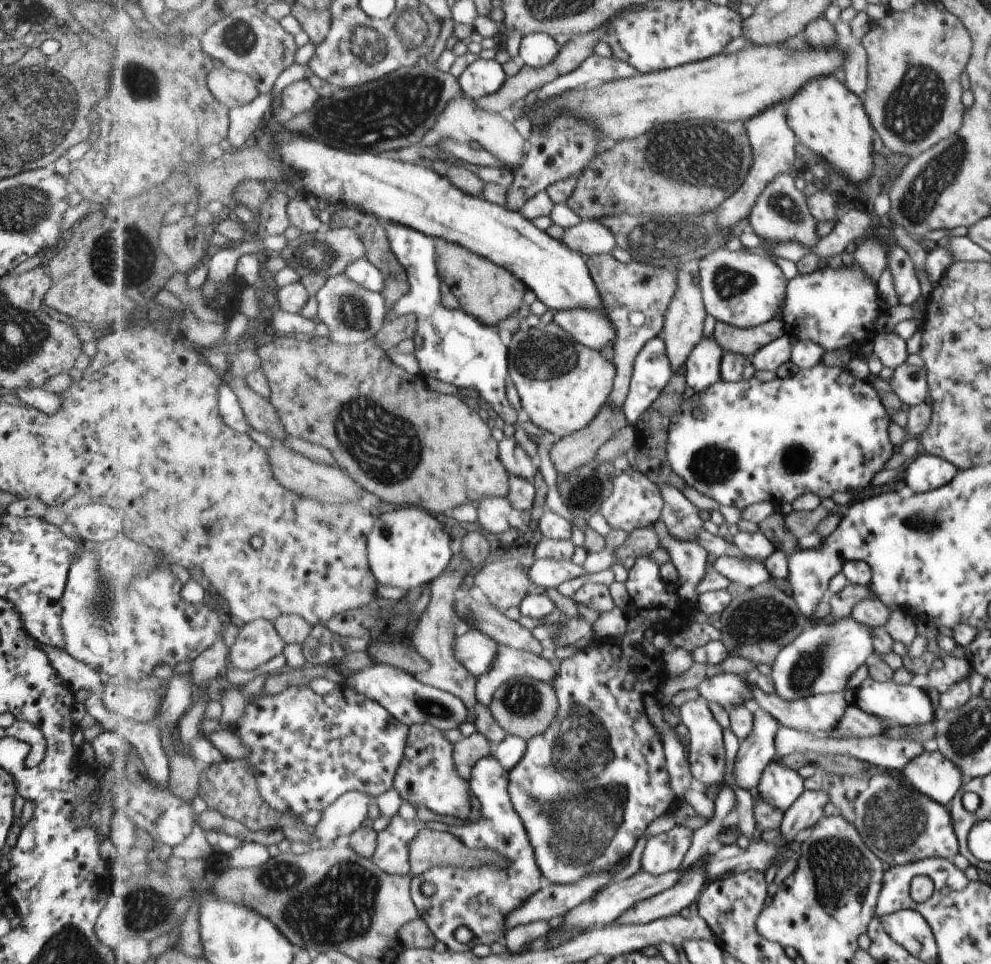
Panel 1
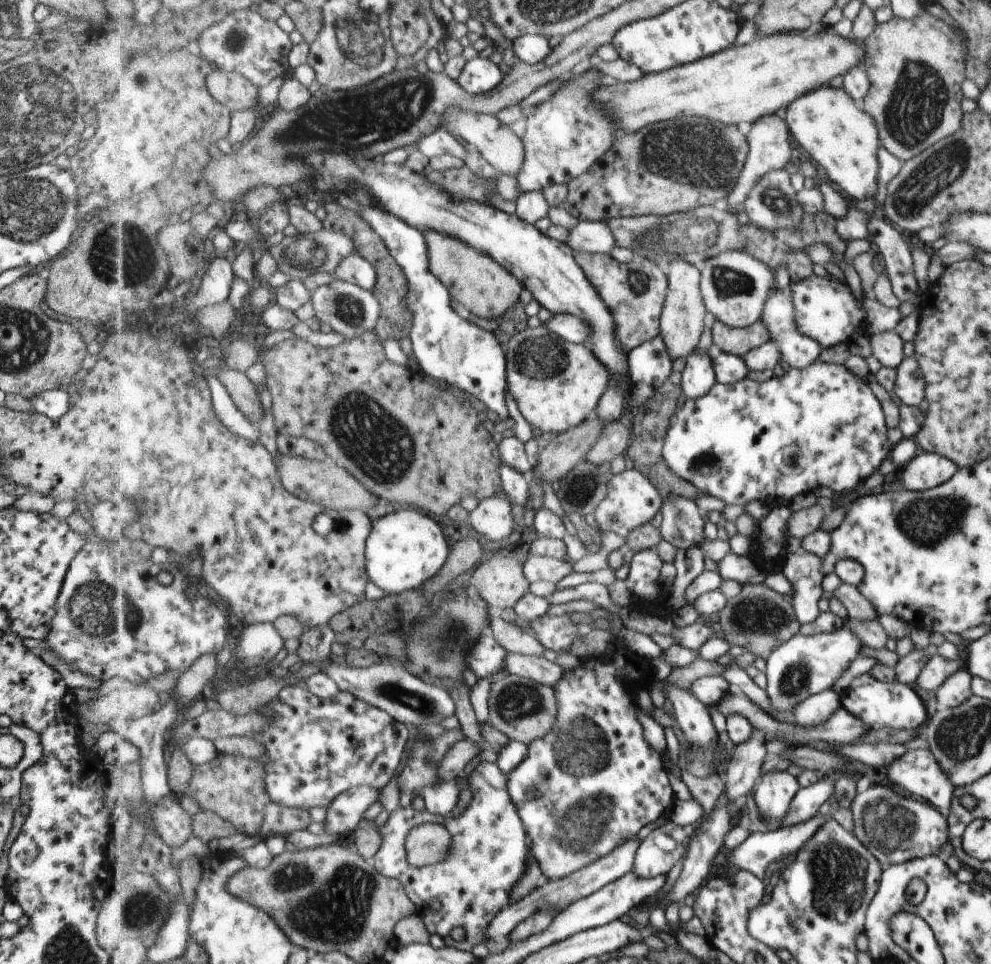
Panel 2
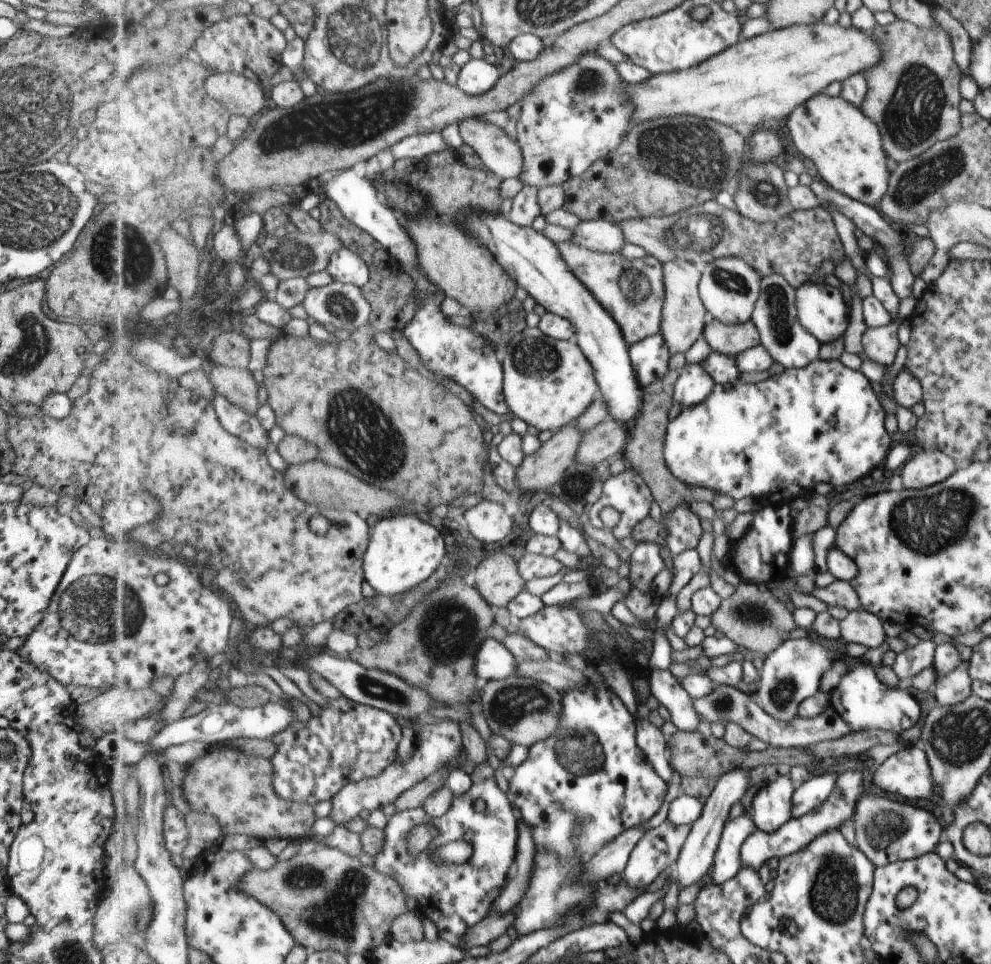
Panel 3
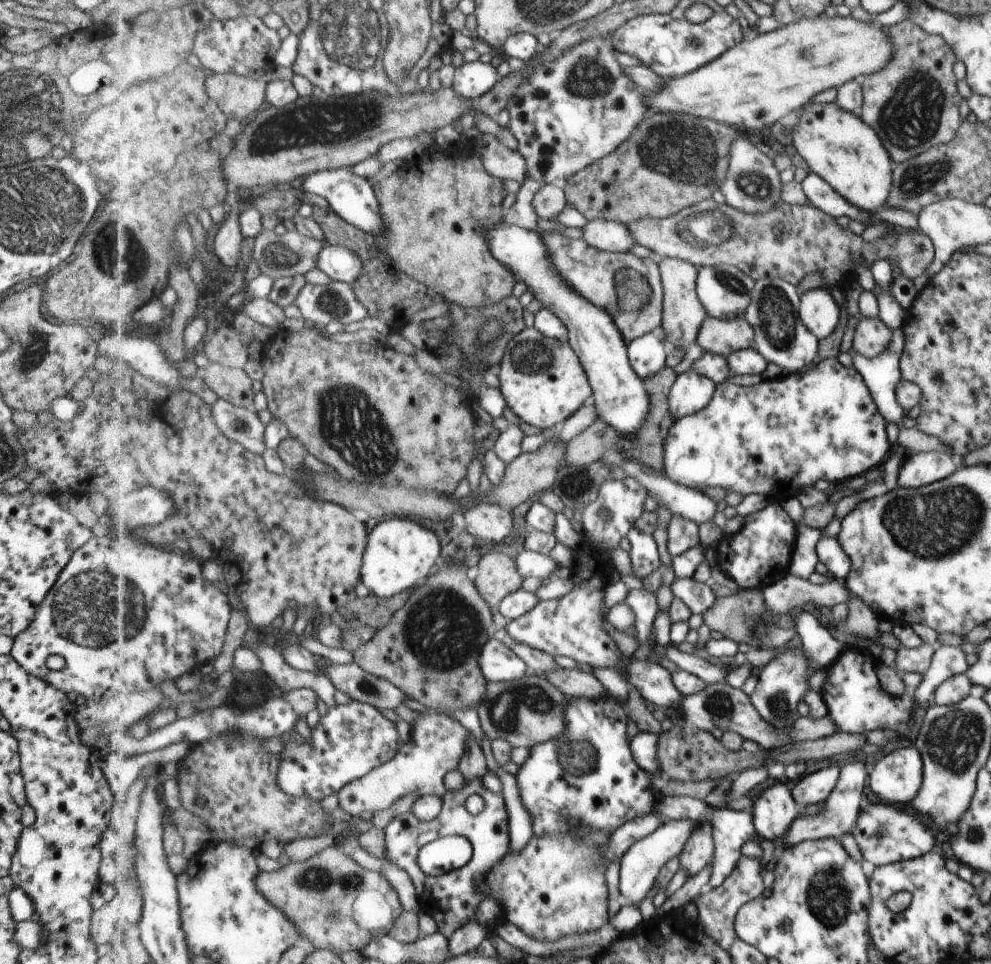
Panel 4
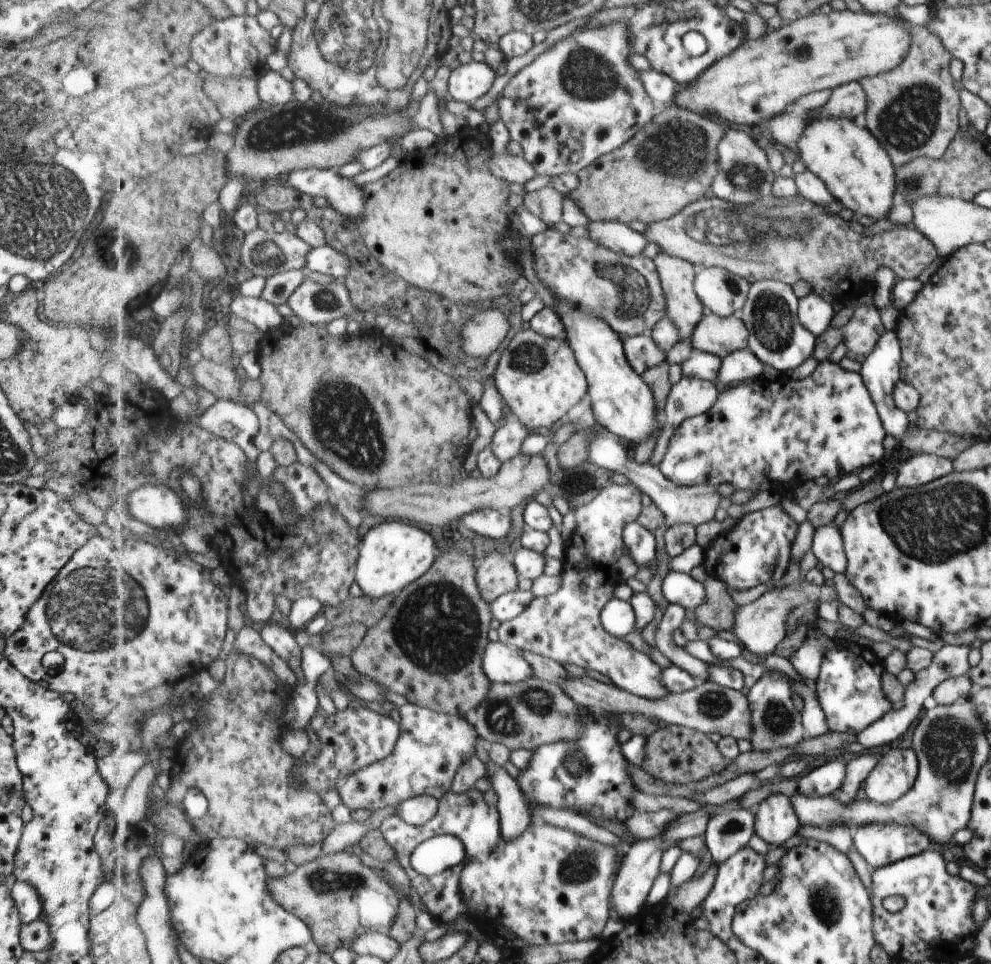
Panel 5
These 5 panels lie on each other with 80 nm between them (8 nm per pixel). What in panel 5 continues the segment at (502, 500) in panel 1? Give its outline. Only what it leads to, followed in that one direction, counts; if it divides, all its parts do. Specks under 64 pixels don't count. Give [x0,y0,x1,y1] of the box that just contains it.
[460,508,511,540]

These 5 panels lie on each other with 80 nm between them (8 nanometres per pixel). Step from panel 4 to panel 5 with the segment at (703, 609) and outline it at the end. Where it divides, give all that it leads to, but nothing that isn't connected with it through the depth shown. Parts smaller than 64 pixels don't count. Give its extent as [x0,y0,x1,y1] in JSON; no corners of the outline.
[662,570,707,610]

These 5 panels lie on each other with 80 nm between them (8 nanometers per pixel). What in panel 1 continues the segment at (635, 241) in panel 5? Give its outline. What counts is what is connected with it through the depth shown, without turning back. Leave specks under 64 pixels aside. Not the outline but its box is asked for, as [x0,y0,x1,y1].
[561,219,617,258]

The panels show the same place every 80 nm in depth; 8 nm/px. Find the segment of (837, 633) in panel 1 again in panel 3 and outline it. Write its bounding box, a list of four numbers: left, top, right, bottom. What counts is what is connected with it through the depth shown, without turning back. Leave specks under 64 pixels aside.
[755,635,846,721]

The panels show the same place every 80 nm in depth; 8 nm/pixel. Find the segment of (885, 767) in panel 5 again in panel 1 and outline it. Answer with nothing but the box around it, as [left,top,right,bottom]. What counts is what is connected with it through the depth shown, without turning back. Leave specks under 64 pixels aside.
[901,751,964,807]

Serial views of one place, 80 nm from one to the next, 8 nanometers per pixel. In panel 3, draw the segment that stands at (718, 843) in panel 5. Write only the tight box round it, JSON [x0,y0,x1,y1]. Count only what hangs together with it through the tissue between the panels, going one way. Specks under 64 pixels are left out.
[708,810,758,885]

